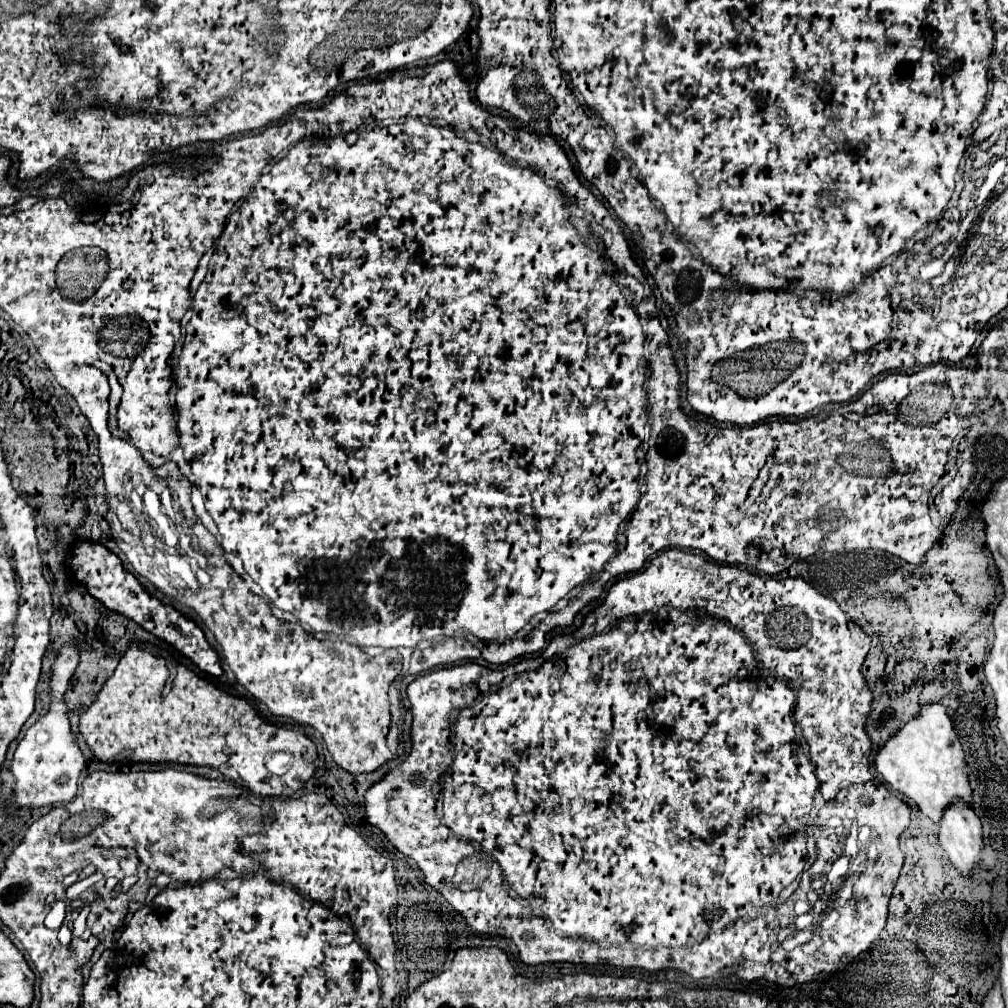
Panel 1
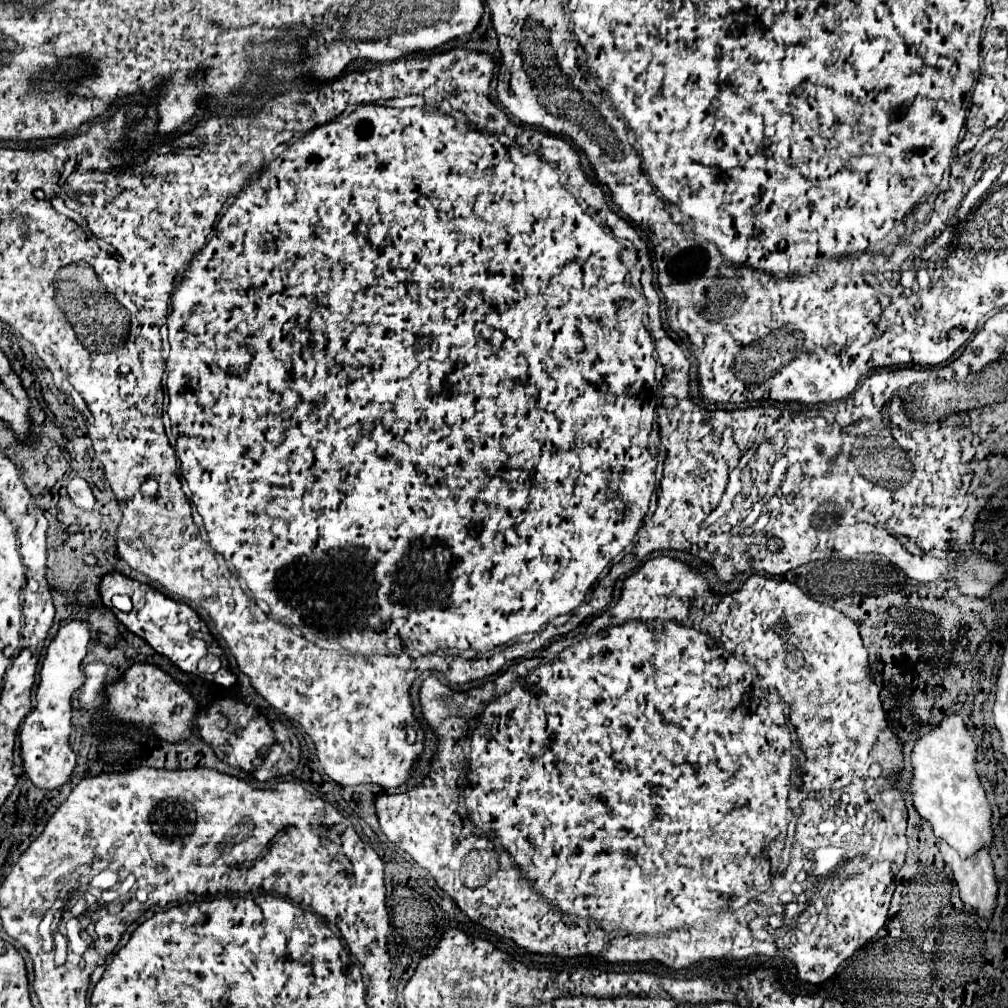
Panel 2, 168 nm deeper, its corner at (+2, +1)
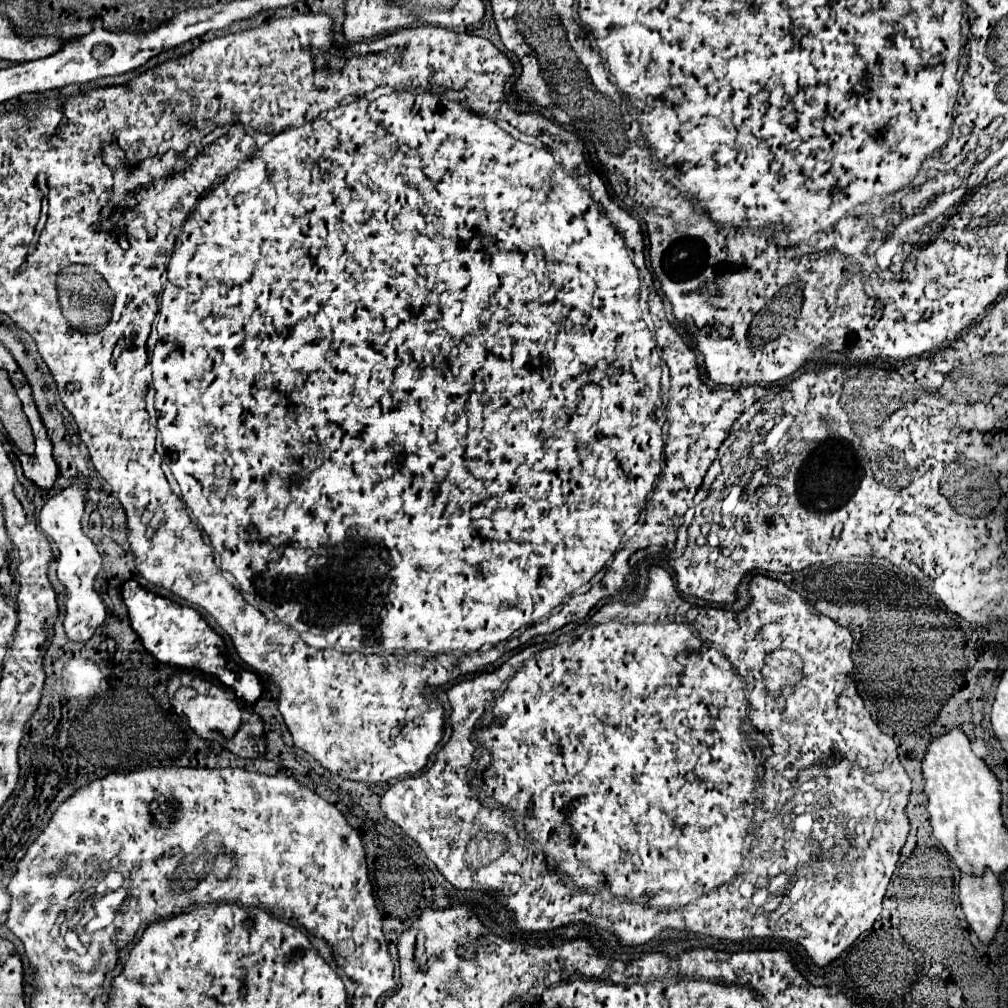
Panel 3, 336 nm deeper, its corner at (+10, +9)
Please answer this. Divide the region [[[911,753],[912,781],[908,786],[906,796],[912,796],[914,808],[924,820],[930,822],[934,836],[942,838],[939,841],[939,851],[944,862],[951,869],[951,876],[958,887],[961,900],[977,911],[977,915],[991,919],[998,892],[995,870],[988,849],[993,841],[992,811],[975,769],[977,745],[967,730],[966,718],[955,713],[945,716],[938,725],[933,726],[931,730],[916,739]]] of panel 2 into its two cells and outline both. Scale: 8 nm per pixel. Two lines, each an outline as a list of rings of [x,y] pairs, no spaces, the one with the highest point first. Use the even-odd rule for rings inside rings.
[[[963,715],[945,716],[938,725],[916,739],[912,747],[912,778],[906,794],[912,796],[914,808],[918,814],[930,822],[934,836],[942,838],[960,857],[973,856],[979,848],[989,847],[992,843],[991,816],[992,811],[983,785],[975,769],[977,745],[967,730],[967,720]]]
[[[940,840],[939,851],[951,869],[961,900],[977,911],[977,915],[991,919],[997,903],[998,884],[989,849],[979,848],[973,856],[963,858],[957,850]]]

